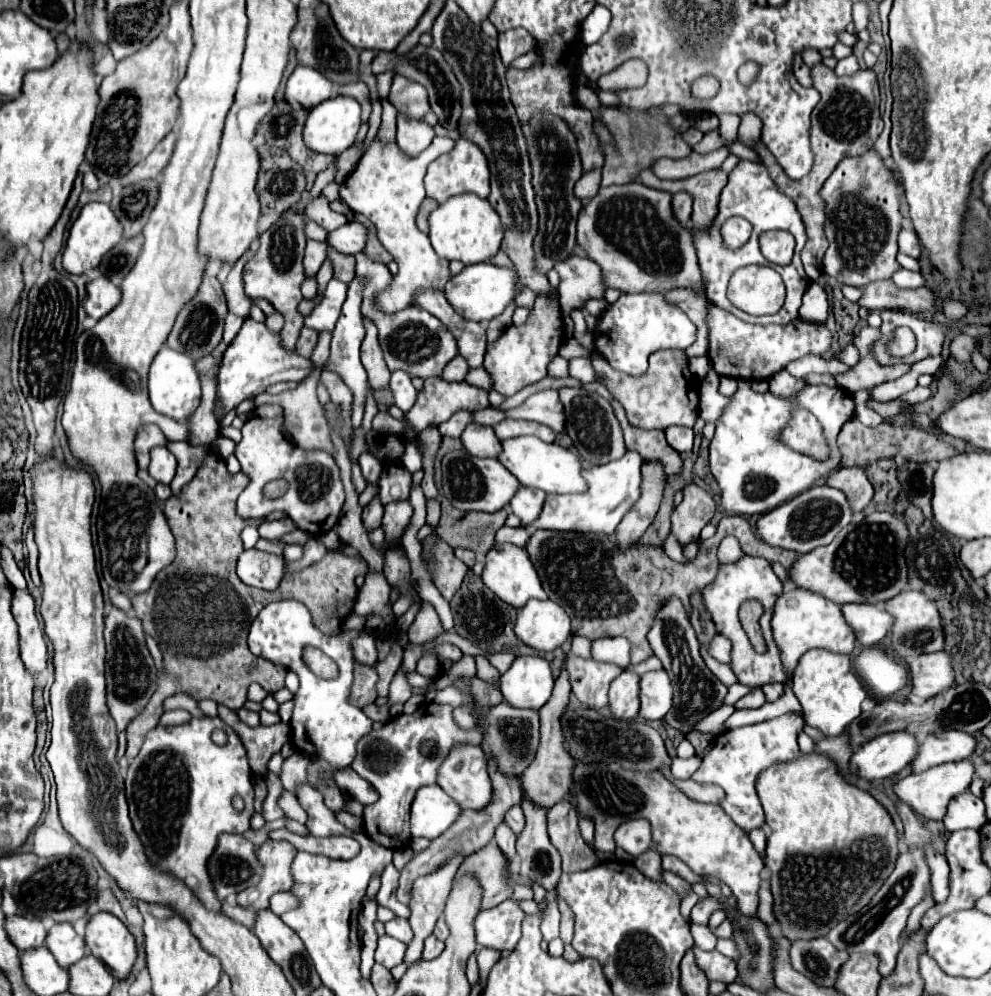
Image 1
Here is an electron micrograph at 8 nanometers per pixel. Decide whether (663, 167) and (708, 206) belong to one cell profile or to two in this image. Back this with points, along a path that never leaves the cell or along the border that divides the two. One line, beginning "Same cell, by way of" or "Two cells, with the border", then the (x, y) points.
Two cells, with the border (650, 167), (650, 170), (658, 178), (670, 180), (681, 180), (682, 178), (701, 174), (714, 168), (720, 169)

